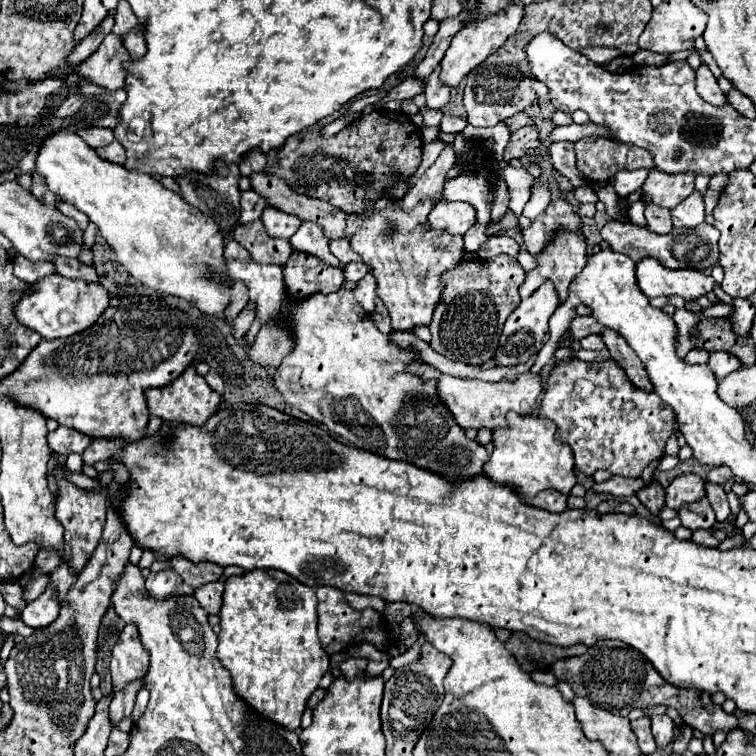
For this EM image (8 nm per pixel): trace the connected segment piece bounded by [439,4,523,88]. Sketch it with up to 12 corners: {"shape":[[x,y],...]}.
{"shape":[[523,6],[473,22],[441,60],[441,82],[459,86],[517,32]]}

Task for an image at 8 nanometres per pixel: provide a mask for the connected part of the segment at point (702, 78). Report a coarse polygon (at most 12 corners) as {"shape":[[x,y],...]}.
{"shape":[[707,64],[697,70],[697,92],[709,104],[725,104]]}

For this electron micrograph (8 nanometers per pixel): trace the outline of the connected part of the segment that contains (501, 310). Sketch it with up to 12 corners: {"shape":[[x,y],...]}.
{"shape":[[509,254],[467,256],[441,276],[431,348],[491,360],[521,302]]}

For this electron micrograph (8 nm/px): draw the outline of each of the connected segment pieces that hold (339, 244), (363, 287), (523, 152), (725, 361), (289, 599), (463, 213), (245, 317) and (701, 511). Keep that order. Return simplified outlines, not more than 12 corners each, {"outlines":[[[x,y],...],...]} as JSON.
{"outlines":[[[333,238],[331,252],[341,264],[359,262],[359,254],[349,248],[349,238]],[[373,274],[365,276],[353,288],[353,296],[369,314],[377,300]],[[519,128],[505,148],[505,162],[535,154],[535,128]],[[711,352],[707,364],[719,380],[741,366],[729,352]],[[225,580],[217,656],[257,712],[299,728],[329,670],[315,588]],[[441,200],[427,216],[429,228],[465,234],[475,224],[467,202]],[[247,304],[233,320],[233,338],[241,340],[255,320],[255,308]],[[707,496],[679,508],[689,530],[709,530],[715,524]]]}

